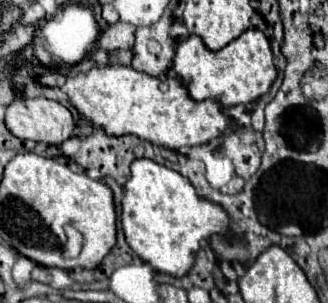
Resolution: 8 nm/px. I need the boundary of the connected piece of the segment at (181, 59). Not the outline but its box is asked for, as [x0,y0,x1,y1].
[173,29,277,107]

